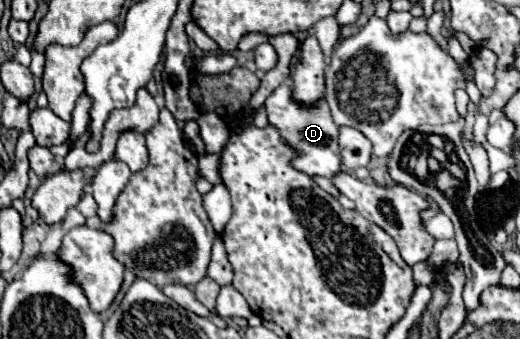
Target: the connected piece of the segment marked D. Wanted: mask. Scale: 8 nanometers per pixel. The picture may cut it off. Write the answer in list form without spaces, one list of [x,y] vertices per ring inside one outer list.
[[[282,84],[268,96],[266,112],[270,124],[276,126],[282,138],[298,150],[298,156],[292,162],[296,170],[306,172],[308,176],[324,176],[324,178],[334,178],[342,170],[340,148],[338,148],[338,126],[332,122],[326,100],[320,100],[316,106],[300,106],[298,102],[292,102],[290,84]]]

